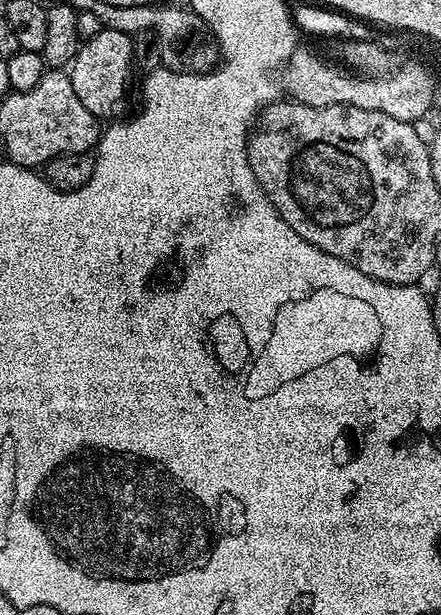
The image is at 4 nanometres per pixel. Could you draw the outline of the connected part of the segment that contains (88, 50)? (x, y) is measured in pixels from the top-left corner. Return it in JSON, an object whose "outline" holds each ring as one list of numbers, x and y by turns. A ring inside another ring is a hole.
{"outline":[[105,28,98,32,98,36,87,39,70,63,74,92,78,92,78,100,82,100,82,104,86,104,86,108,90,108,98,120,115,119,125,113,124,101,128,98,128,85,132,82,132,68,134,69,133,35]]}

